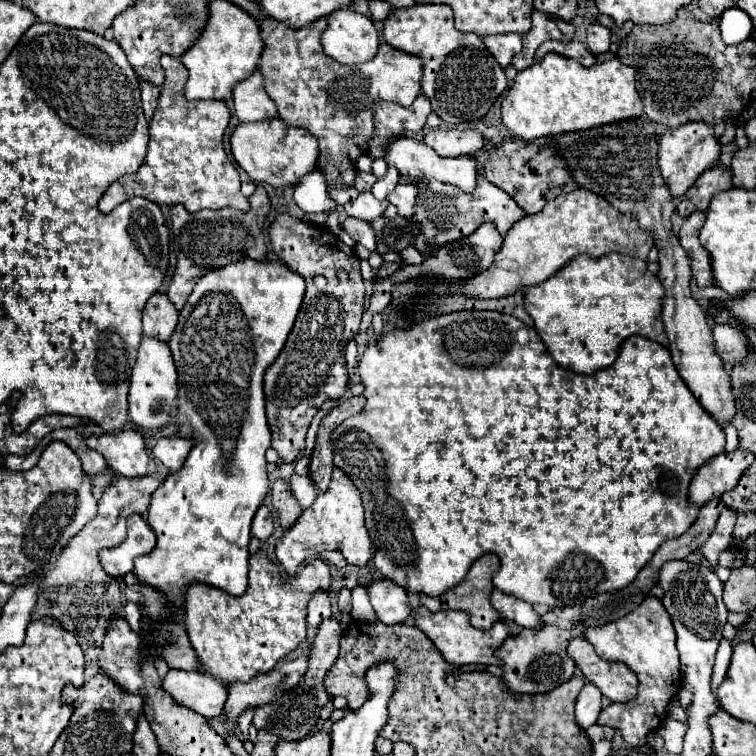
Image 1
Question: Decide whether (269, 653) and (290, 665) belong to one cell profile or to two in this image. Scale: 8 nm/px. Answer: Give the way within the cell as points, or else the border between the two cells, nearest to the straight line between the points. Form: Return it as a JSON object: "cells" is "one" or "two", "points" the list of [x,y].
{"cells":"two","points":[[227,684],[234,681],[248,682],[256,675],[271,671],[282,657],[286,657],[288,653],[295,651],[295,648],[298,648],[305,641]]}

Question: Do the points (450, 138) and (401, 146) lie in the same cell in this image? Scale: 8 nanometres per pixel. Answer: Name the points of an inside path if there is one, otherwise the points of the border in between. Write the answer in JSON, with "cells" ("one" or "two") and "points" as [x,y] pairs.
{"cells":"two","points":[[421,138],[428,147],[431,147],[442,157],[455,157],[456,155],[463,154],[475,155]]}

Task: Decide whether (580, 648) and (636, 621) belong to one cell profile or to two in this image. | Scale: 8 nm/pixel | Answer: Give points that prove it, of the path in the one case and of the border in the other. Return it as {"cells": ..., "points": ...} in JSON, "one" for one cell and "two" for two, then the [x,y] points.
{"cells":"two","points":[[583,636],[594,646],[596,653],[602,659],[625,663],[638,676],[638,694],[635,699],[624,704],[608,703]]}

